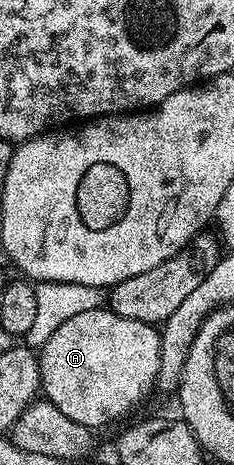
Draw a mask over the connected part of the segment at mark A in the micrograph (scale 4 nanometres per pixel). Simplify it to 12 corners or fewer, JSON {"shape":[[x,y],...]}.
{"shape":[[110,307],[38,350],[42,396],[92,431],[156,388],[156,326]]}

